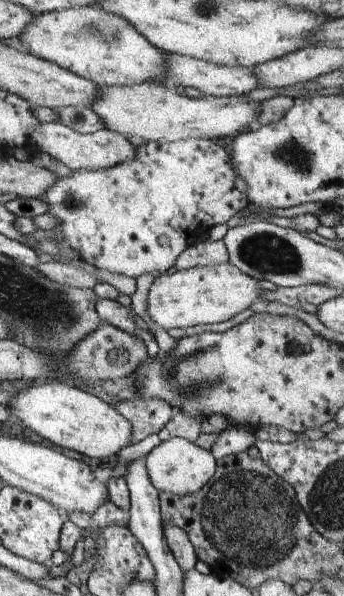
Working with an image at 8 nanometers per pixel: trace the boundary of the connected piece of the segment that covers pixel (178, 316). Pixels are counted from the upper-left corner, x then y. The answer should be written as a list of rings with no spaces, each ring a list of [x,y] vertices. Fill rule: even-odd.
[[[229,261],[216,265],[196,266],[168,275],[162,274],[152,283],[148,293],[148,313],[167,331],[172,327],[188,330],[199,323],[228,321],[262,298],[258,280],[242,273]]]

